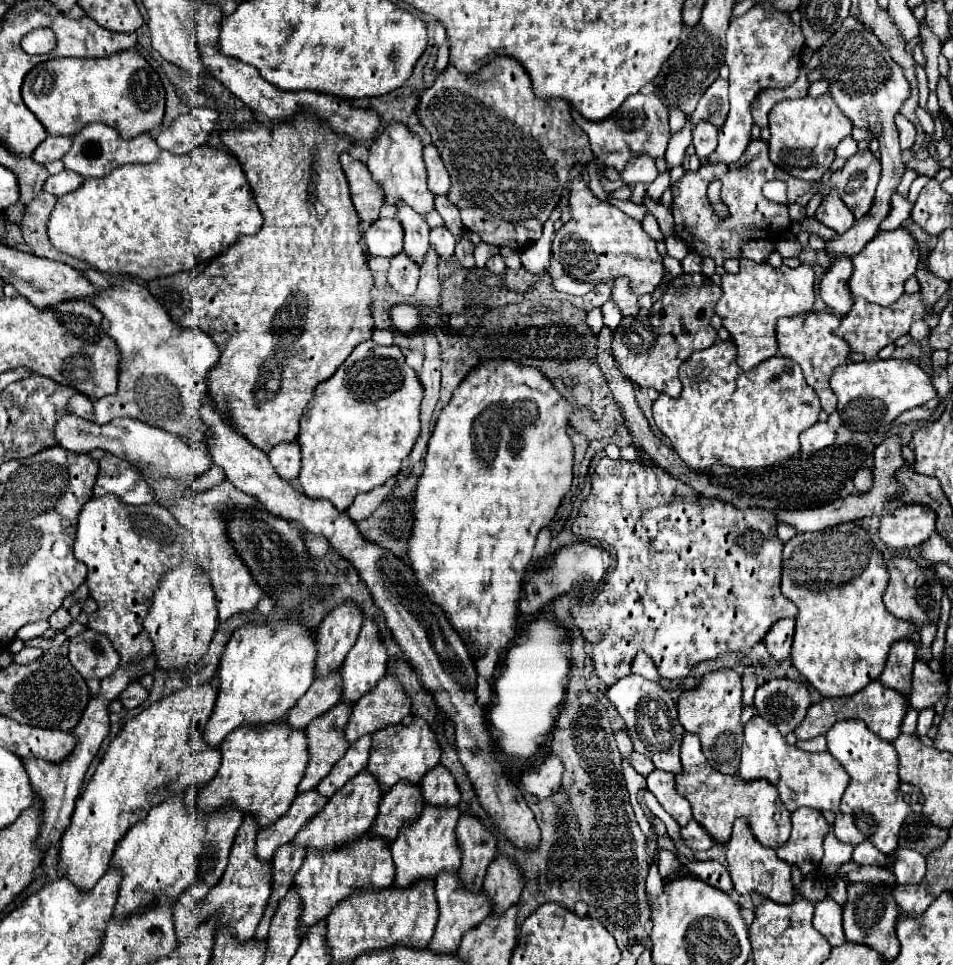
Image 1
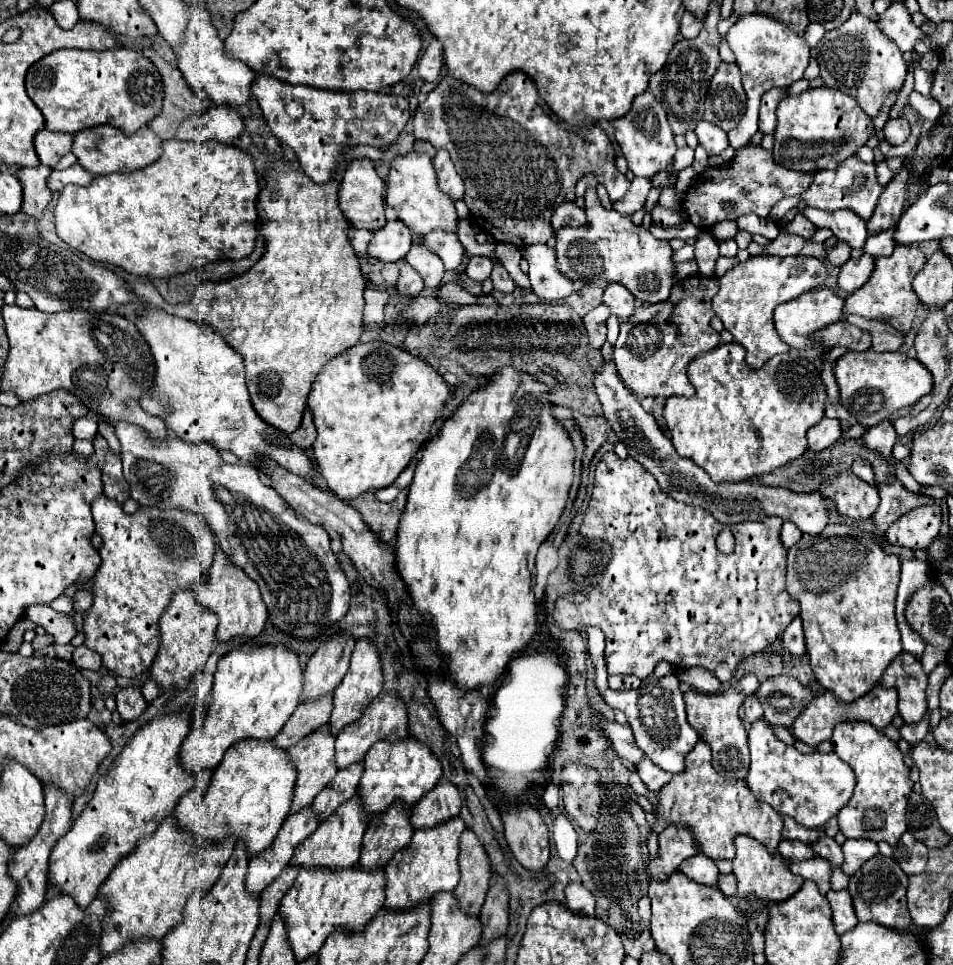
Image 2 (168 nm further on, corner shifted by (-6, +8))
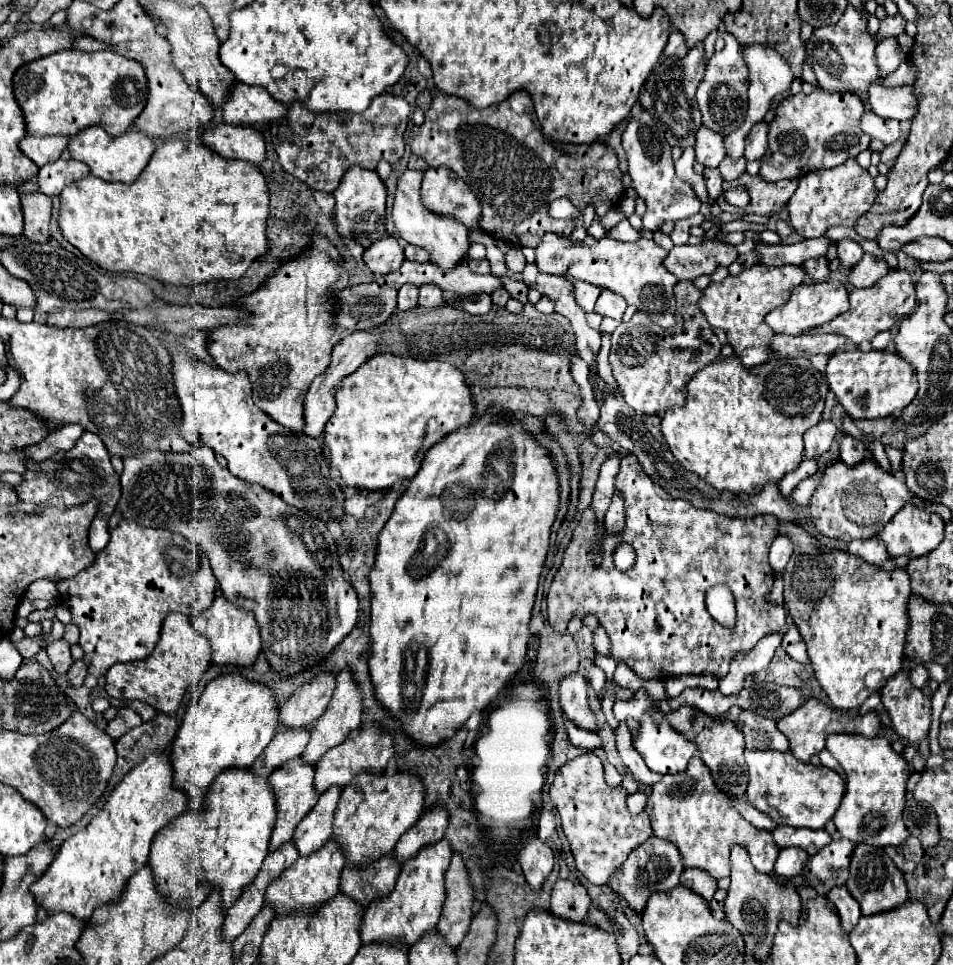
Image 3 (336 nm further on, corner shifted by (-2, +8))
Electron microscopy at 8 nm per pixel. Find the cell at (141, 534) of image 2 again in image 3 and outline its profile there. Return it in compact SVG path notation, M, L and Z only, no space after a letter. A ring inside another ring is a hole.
M122 521L110 531L108 545L96 553L90 569L84 569L70 579L54 579L54 583L60 593L60 603L70 609L72 623L80 629L80 647L84 649L84 661L88 663L84 685L90 689L96 687L98 677L104 675L114 663L146 659L156 647L162 621L170 611L196 617L210 607L218 591L218 581L210 569L210 561L200 547L178 533L166 529L148 529L136 525L134 521Z

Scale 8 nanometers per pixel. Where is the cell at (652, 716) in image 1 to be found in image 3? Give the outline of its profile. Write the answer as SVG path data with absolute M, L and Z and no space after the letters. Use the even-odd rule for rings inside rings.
M644 689L636 691L634 699L630 699L630 701L616 701L614 703L614 715L618 721L626 721L630 717L630 719L636 719L640 723L638 735L634 737L636 749L654 773L661 775L682 773L686 770L690 759L696 756L696 745L692 745L690 741L684 741L684 737L680 737L680 733L676 733L668 725L664 711L648 697L648 693Z

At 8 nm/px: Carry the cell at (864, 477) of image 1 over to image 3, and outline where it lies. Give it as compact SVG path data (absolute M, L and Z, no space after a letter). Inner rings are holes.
M842 429L842 441L840 441L840 459L846 463L846 465L856 465L858 461L862 461L866 457L866 449L862 445L860 439L854 439L852 435L848 435L844 429Z

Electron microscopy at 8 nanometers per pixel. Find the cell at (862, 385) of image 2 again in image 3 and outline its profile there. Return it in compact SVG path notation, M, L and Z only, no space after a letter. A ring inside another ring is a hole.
M840 351L826 365L830 391L852 419L878 419L902 411L916 397L916 371L898 353L888 351Z

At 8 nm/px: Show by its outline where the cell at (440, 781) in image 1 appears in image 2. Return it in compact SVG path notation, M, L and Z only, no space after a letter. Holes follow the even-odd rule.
M440 779L424 797L412 807L412 827L434 827L438 823L444 823L460 813L462 799L460 791L454 783Z

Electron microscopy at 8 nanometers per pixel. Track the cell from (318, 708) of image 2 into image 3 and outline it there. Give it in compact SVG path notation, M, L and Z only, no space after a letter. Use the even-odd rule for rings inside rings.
M278 729L274 739L254 761L252 773L258 777L268 777L272 771L280 769L294 757L302 755L302 751L306 749L308 737L310 737L310 729L304 729L304 733L284 733L284 729Z

